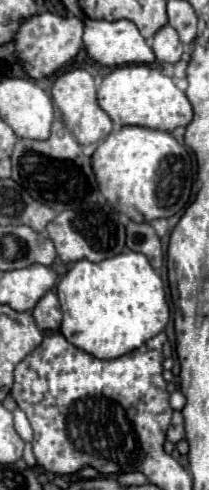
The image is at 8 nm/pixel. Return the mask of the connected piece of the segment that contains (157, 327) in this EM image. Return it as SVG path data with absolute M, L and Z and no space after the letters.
M122 251L100 263L92 263L86 259L76 261L72 269L60 279L56 293L62 305L62 313L64 313L62 327L60 327L62 335L72 345L76 345L78 349L98 359L116 359L116 357L122 357L124 353L138 349L144 341L164 331L170 319L170 307L166 303L164 283L160 275L152 269L148 259L142 257L142 253L134 253L134 251Z

